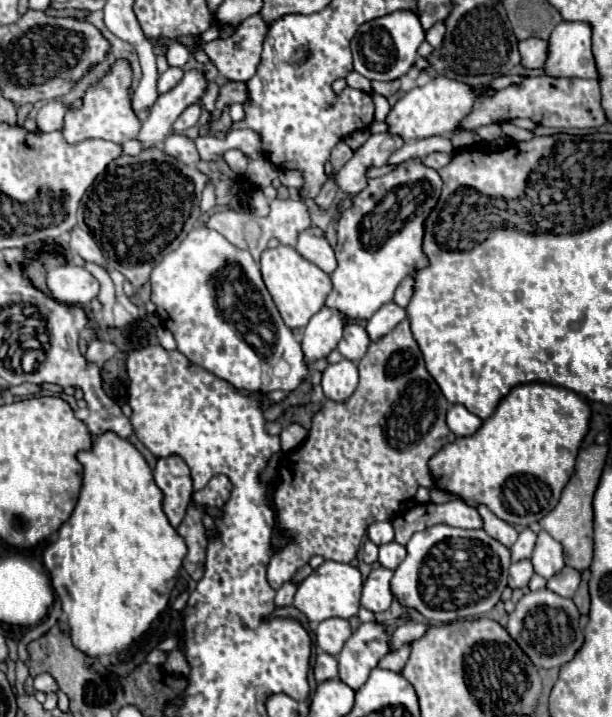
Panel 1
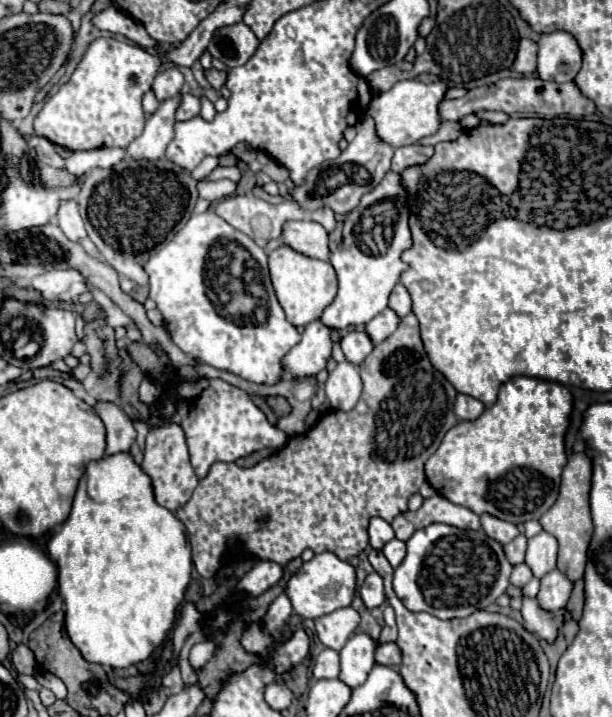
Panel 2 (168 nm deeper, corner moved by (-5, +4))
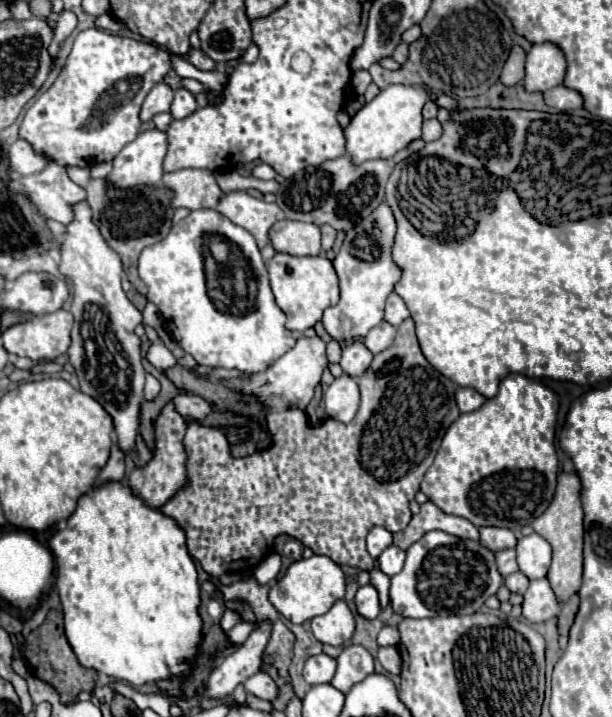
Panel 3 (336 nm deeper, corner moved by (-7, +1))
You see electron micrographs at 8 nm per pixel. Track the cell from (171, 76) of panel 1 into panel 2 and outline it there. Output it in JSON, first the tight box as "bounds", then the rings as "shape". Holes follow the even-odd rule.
{"bounds":[152,67,184,101],"shape":[[[168,67],[164,71],[160,71],[156,77],[154,77],[154,83],[152,83],[152,91],[156,93],[158,101],[164,101],[168,97],[174,97],[180,93],[184,85],[184,75],[180,73],[178,67]]]}

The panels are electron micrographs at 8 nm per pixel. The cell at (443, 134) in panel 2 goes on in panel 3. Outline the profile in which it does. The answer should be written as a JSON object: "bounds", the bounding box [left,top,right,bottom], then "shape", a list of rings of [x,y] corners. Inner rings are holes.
{"bounds":[422,118,442,142],"shape":[[[436,118],[432,120],[424,120],[422,124],[422,140],[424,142],[432,142],[432,140],[438,140],[442,136],[442,126]]]}

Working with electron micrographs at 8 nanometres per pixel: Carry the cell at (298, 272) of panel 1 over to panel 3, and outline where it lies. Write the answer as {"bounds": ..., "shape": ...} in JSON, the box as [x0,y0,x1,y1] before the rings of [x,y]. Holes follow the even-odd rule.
{"bounds":[268,254,338,332],"shape":[[[274,254],[268,262],[268,276],[270,286],[276,296],[278,306],[286,314],[286,328],[292,332],[304,332],[312,328],[328,306],[338,302],[338,276],[332,262],[318,254],[318,256],[290,256],[290,254]]]}

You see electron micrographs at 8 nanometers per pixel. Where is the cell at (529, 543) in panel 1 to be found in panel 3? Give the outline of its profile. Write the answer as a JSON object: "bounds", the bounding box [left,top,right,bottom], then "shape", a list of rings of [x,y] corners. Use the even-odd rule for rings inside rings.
{"bounds":[496,550,518,576],"shape":[[[502,550],[496,554],[496,564],[498,564],[498,572],[502,576],[508,576],[512,572],[518,572],[518,564],[516,564],[516,554],[514,550]]]}

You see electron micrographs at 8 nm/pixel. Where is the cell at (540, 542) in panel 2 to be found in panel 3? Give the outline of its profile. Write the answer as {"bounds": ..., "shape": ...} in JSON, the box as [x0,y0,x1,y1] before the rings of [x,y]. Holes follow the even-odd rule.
{"bounds":[516,534,552,580],"shape":[[[538,534],[522,536],[518,540],[518,544],[516,544],[518,568],[530,580],[544,578],[548,574],[550,558],[552,558],[550,544],[542,536],[538,536]]]}

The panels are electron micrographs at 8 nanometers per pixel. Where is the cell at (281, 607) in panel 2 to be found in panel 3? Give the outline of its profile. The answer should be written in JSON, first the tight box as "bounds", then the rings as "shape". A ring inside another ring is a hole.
{"bounds":[206,622,272,698],"shape":[[[260,622],[258,630],[254,630],[248,640],[238,646],[228,658],[212,670],[208,684],[206,684],[206,694],[210,698],[222,698],[228,696],[238,684],[246,682],[250,674],[256,674],[262,664],[262,652],[270,640],[272,626],[268,622]]]}

